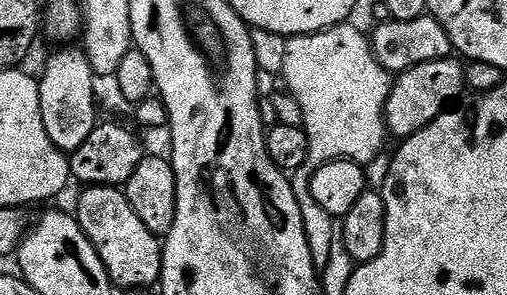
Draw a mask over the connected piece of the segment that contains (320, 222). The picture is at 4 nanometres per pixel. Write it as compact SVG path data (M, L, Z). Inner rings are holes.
M342 24L317 34L290 37L285 46L285 82L301 109L300 121L308 138L307 160L290 177L292 190L299 200L307 244L311 244L311 260L318 268L333 258L335 220L311 196L310 180L323 163L341 158L370 165L381 152L387 131L385 105L393 91L394 79L375 60L373 43L357 26Z

